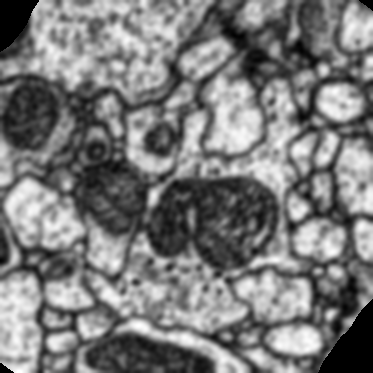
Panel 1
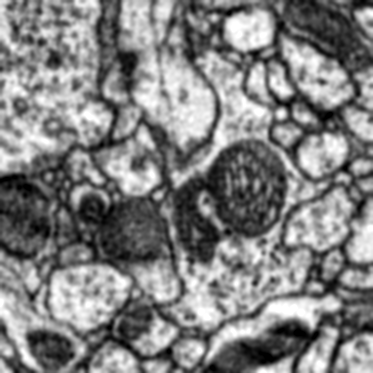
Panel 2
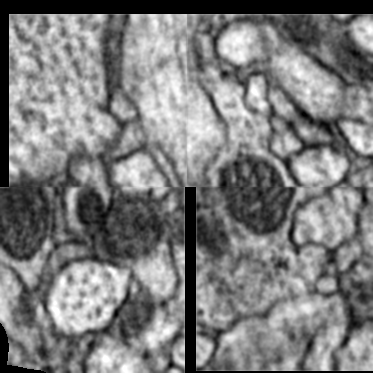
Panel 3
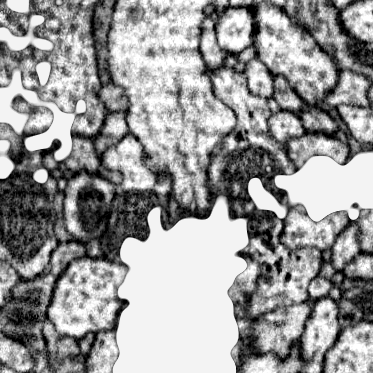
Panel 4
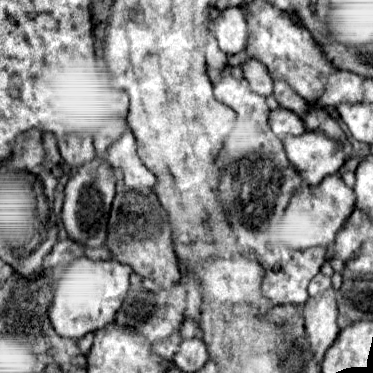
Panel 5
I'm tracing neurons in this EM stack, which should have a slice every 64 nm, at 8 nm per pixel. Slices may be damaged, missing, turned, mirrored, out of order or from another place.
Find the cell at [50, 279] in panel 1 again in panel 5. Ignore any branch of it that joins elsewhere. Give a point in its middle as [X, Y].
[156, 313]

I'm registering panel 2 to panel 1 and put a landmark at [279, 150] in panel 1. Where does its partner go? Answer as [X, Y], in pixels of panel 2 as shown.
[241, 103]

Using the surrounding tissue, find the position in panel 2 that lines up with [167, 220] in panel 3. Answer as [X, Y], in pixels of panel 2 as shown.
[169, 220]

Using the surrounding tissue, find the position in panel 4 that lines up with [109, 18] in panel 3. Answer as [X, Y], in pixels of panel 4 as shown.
[100, 5]

